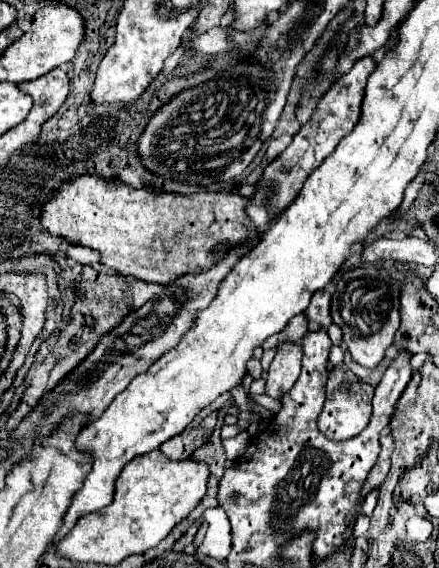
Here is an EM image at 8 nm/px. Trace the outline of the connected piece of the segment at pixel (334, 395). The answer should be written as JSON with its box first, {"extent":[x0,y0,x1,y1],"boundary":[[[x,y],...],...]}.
{"extent":[318,362,374,440],"boundary":[[[340,362],[338,366],[334,366],[328,374],[328,384],[326,384],[326,402],[324,402],[324,410],[320,414],[318,420],[318,428],[320,432],[330,438],[330,440],[350,440],[354,438],[354,434],[360,434],[372,416],[372,394],[374,388],[358,378],[354,378],[354,374]]]}

